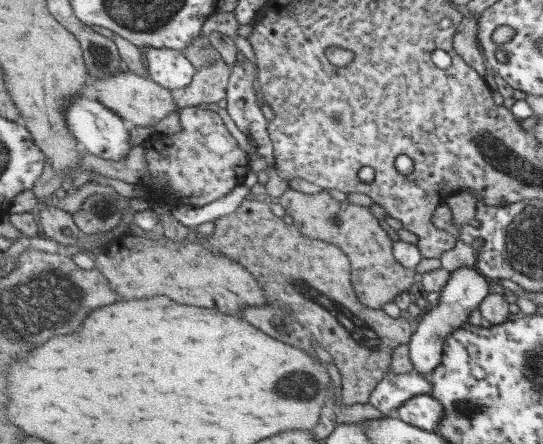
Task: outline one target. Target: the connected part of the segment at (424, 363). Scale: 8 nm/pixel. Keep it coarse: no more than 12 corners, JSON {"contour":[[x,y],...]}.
{"contour":[[476,267],[451,272],[409,343],[415,371],[442,363],[446,339],[488,293]]}

